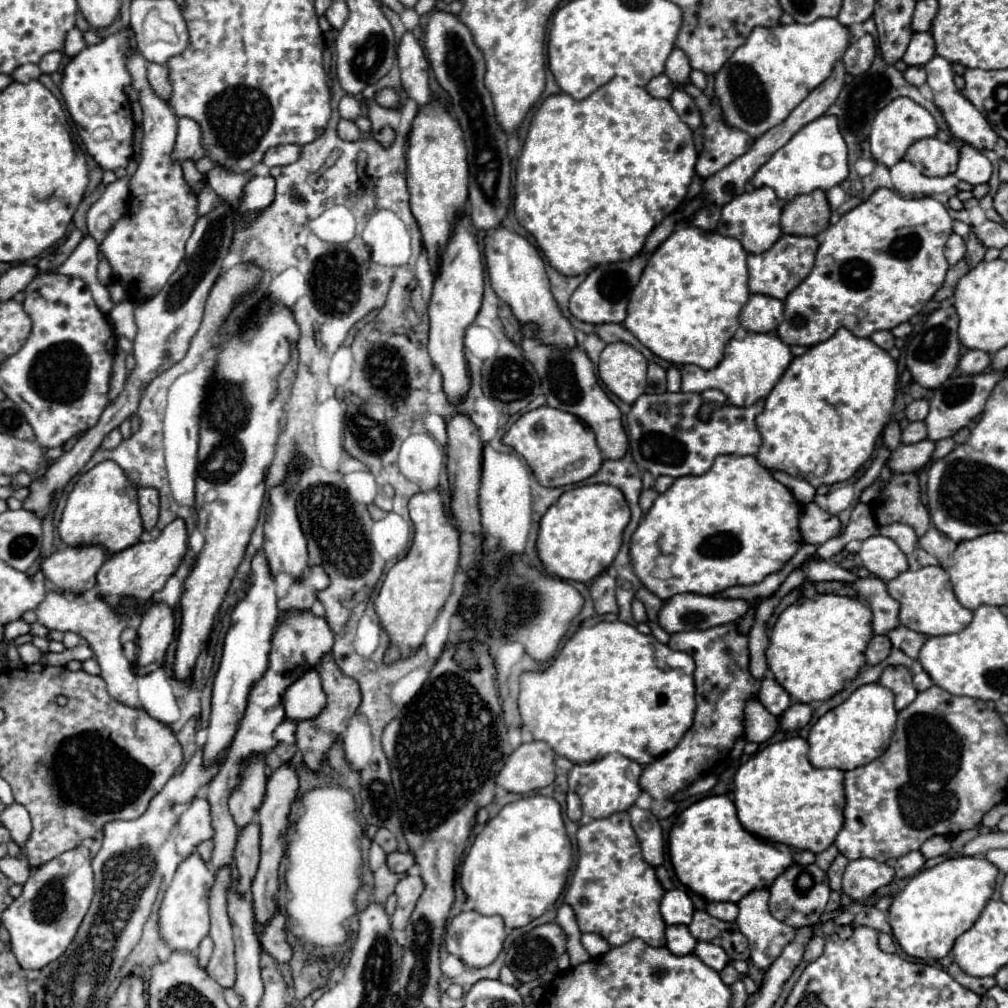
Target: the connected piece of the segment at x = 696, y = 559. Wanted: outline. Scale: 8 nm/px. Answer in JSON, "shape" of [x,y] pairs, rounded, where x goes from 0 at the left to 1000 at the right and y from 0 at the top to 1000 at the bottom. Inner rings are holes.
{"shape":[[[721,450],[721,452],[711,452],[707,462],[695,470],[695,472],[676,472],[668,478],[668,482],[654,490],[654,494],[648,498],[646,506],[640,510],[640,514],[636,516],[636,520],[632,522],[632,526],[628,528],[626,532],[626,560],[628,560],[628,567],[630,571],[638,577],[638,581],[642,585],[646,585],[650,591],[654,591],[656,595],[664,595],[666,591],[670,589],[676,589],[676,587],[686,587],[686,589],[709,589],[709,587],[715,587],[723,581],[741,581],[741,579],[753,579],[759,571],[767,569],[767,567],[773,567],[785,554],[787,550],[793,546],[793,542],[797,540],[795,536],[795,530],[793,530],[793,498],[787,494],[787,490],[783,488],[783,484],[779,484],[775,478],[771,478],[761,464],[753,462],[751,454],[749,452],[727,452],[727,450]],[[650,556],[658,556],[658,565],[650,567],[654,563],[654,560],[650,560]]]}

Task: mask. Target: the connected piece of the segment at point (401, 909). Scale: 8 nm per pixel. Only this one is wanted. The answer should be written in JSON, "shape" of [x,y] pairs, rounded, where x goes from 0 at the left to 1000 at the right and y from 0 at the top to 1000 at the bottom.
{"shape":[[[402,869],[396,873],[392,887],[394,887],[394,901],[388,909],[388,919],[392,923],[400,923],[406,915],[408,905],[412,903],[412,897],[420,885],[420,873],[416,869]]]}

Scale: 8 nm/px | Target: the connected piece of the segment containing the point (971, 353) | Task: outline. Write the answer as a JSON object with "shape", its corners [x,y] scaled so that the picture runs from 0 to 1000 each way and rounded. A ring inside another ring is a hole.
{"shape":[[[959,347],[951,357],[951,367],[957,371],[973,371],[981,367],[983,353],[975,347]]]}

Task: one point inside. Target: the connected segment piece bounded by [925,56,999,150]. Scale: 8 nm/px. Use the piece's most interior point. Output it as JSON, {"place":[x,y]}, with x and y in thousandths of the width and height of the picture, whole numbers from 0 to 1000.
{"place":[958,122]}

